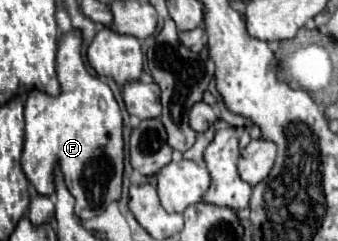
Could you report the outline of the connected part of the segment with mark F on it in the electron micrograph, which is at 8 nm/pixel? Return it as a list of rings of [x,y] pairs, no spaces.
[[[71,31],[61,35],[57,49],[57,77],[61,83],[61,95],[49,97],[41,91],[31,91],[25,101],[25,147],[21,155],[21,169],[27,181],[43,197],[51,197],[55,189],[55,165],[61,169],[69,193],[75,197],[75,215],[81,221],[89,221],[105,213],[105,209],[121,199],[123,179],[123,119],[119,105],[107,83],[89,75],[81,59],[81,35]]]

